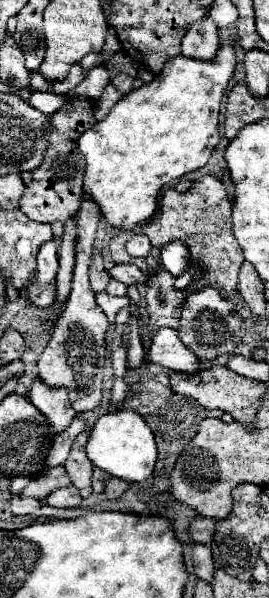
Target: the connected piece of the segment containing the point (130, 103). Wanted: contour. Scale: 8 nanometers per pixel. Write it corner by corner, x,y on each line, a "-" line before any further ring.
224,41
212,61
196,61
186,59
184,55
176,55
164,65
162,73
158,73
150,83
142,85
140,89
130,91
112,107
106,119
98,121
80,137
78,147
80,153
86,157
84,195
100,205
102,215
110,225
118,229
132,229
134,225
150,219
156,211
158,191
164,185
208,163
214,147
220,143
220,101
228,87
228,81
234,75
234,67
236,51
232,41

